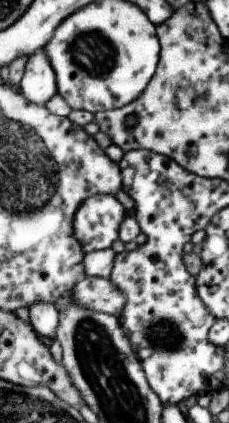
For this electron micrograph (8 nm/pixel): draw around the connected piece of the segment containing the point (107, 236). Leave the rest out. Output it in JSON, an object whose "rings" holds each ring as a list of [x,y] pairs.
{"rings":[[[109,193],[95,194],[83,201],[73,216],[72,228],[84,253],[111,248],[113,241],[119,238],[120,221],[128,214],[121,202]]]}

